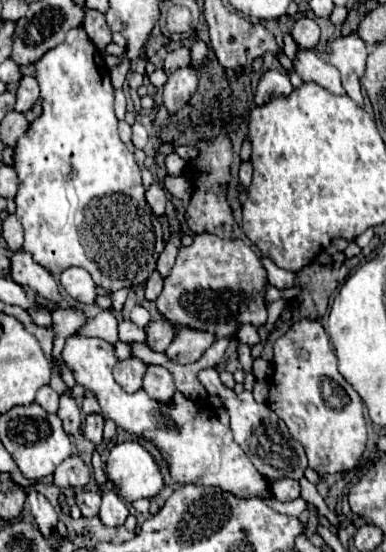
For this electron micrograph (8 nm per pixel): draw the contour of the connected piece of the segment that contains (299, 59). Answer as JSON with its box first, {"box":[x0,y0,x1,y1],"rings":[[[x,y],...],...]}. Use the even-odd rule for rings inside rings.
{"box":[293,49,345,95],"rings":[[[299,49],[293,59],[293,67],[297,69],[297,75],[303,81],[315,81],[317,85],[325,87],[327,91],[331,91],[335,95],[345,93],[341,79],[339,79],[339,71],[333,65],[329,65],[327,61],[323,61],[321,57],[317,57],[313,51]]]}

